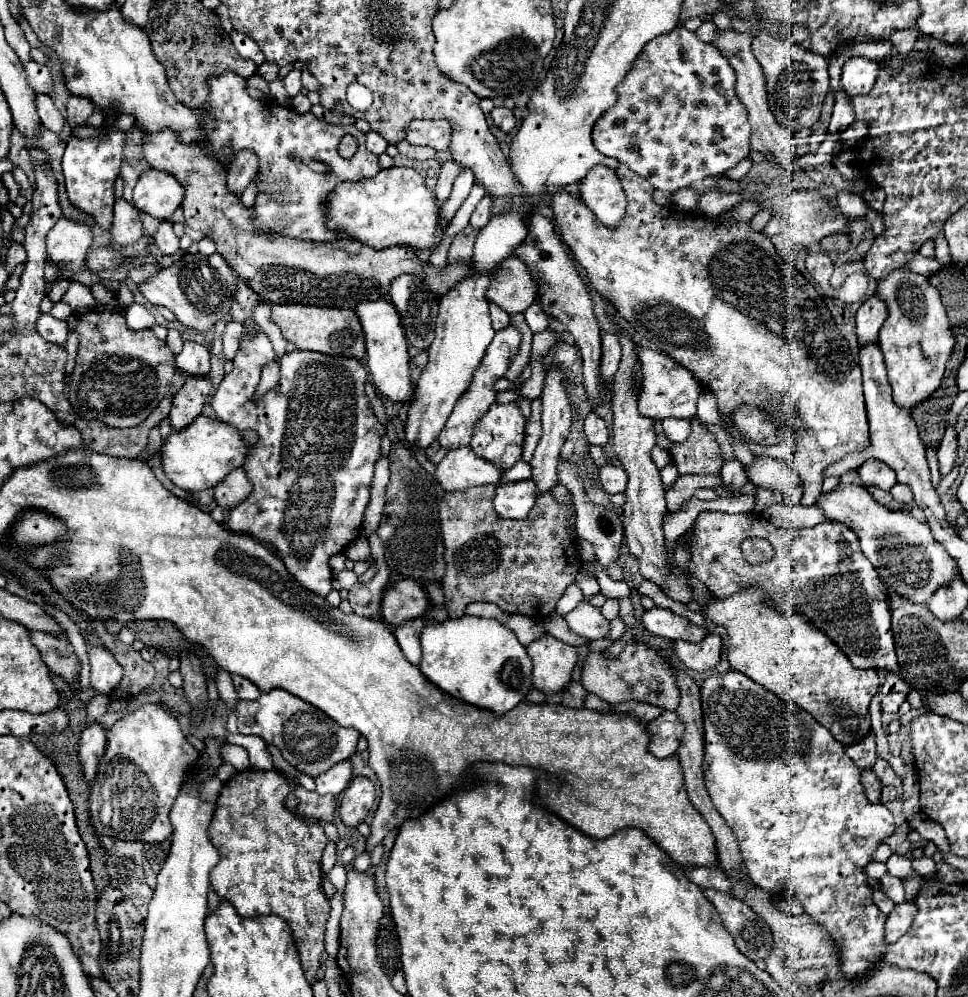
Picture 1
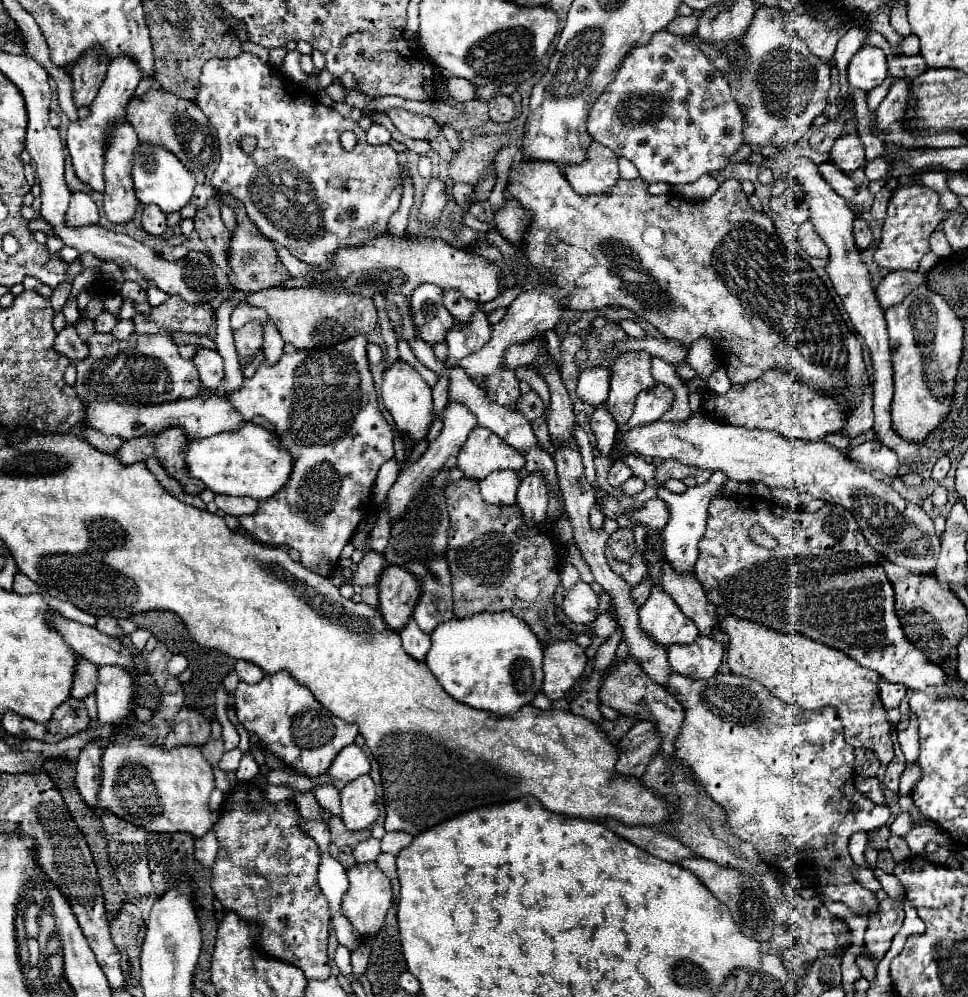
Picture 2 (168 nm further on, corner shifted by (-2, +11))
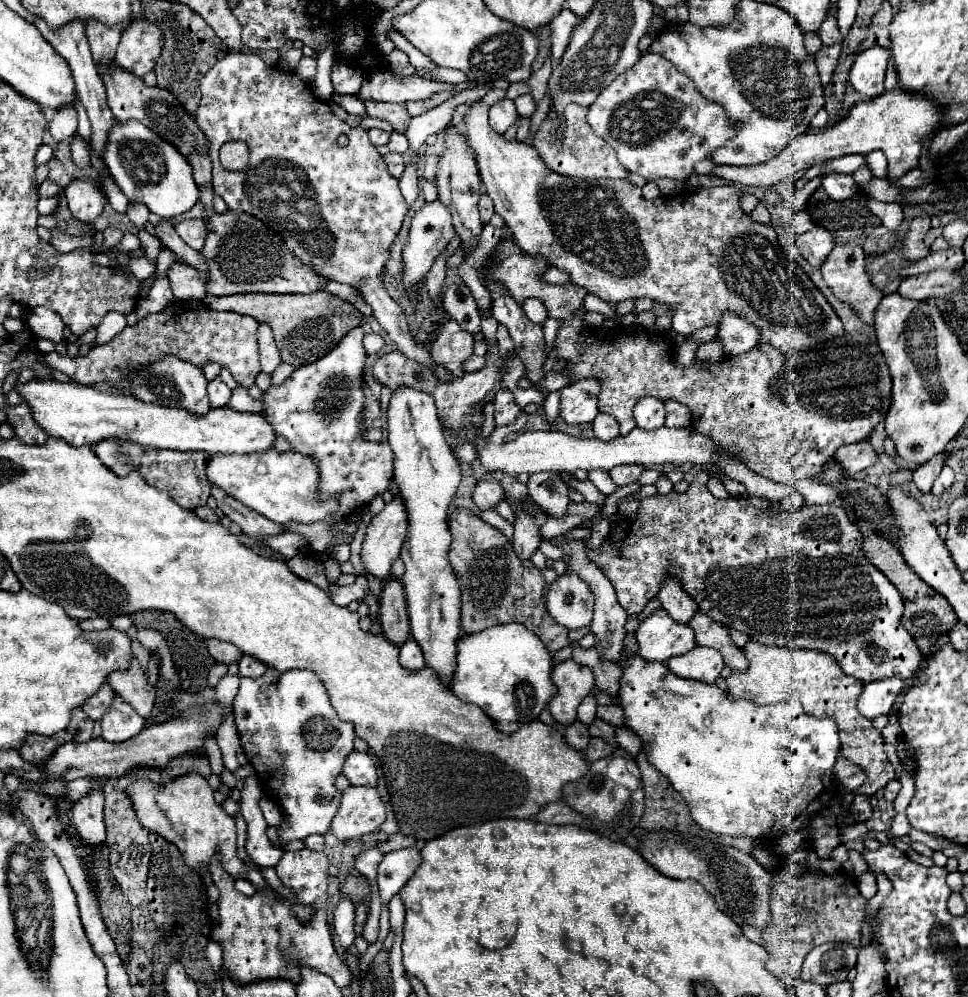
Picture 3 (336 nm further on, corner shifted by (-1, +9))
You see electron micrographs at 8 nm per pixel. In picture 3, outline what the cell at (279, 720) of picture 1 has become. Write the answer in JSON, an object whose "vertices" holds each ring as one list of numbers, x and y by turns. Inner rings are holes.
{"vertices":[[269,668,260,678,240,678,240,690,234,700,234,720,240,734,242,752,254,768,256,778,268,798,272,796,282,810,282,824,278,826,280,842,304,840,310,834,326,834,340,807,342,792,336,790,334,780,342,772,346,756,352,752,354,726,342,722,330,704,324,684,308,670,278,672]]}

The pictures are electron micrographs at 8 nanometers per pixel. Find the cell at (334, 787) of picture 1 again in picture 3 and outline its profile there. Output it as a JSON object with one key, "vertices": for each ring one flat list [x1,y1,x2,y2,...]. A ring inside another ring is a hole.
{"vertices":[[350,752,350,756,344,762,342,774,350,780,354,786,376,786,376,766,370,754,366,752]]}

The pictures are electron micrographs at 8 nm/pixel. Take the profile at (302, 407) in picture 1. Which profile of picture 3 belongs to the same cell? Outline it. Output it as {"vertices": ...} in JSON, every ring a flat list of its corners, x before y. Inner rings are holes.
{"vertices":[[360,326,350,330,350,334,346,334,342,338,342,342,338,342,338,346,330,354,326,354,324,358,320,358,314,364,294,370,290,374,290,378,284,380,282,386,270,386,270,390,264,392,264,396,262,396,262,402,266,406,264,416,272,424,276,434,284,436,288,442,292,442,292,446,300,454,312,456,314,462,318,464,320,496,330,498,330,496,338,494,338,500,340,500,338,514,326,518,324,522,316,522,316,524,292,524,290,528,286,526,288,532,296,532,296,534,304,536,308,540,310,550,314,550,314,552,324,552,326,548,330,548,330,544,334,542,330,526,334,522,346,518,358,506,372,502,376,496,382,496,390,488,390,482,392,482,392,450,390,450,390,446,378,444,378,442,366,442,362,438,362,434,366,430,362,424,362,410,364,410,362,372,364,372,364,364,366,364,366,352,362,346,362,338,364,338,364,332]]}

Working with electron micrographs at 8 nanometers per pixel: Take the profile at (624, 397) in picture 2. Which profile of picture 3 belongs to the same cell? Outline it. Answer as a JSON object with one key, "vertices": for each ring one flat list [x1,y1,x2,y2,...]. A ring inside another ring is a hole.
{"vertices":[[506,236,498,242,492,252,492,266,486,272,486,282,494,280,500,282,510,298,514,298,520,306,528,298,538,298,544,302,548,316,560,322,556,334,556,358,566,362,566,372,570,382,578,382,582,378,596,378,600,380,600,394,598,394,598,410,616,416,620,424,620,434,626,436,632,428,636,428,632,408,640,398,654,396,660,400,676,400,686,404,692,412,692,428,696,424,698,434,706,434,714,438,718,446,726,446,726,450,734,450,738,458,756,474,770,478,782,484,794,484,800,478,814,478,822,472,822,466,832,460,834,452,844,444,856,444,868,440,878,426,880,418,890,410,890,390,892,378,886,366,886,358,876,342,874,330,854,330,844,332,842,336,824,342,820,348,782,354,774,350,770,344,758,344,750,352,740,356,726,356,718,362,702,362,694,360,692,366,684,368,678,366,670,354,672,338,662,332,648,332,640,326,616,326,608,332,602,328,588,328,584,324,582,302,588,292,574,284,548,284,542,280,542,274,548,270,548,262,542,256,528,256,516,246,514,238]]}

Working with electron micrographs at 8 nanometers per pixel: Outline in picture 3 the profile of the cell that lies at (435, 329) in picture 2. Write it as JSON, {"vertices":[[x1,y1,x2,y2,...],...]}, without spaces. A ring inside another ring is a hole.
{"vertices":[[448,320,442,324,430,342,430,354,436,364,444,366,452,376,464,374,464,360,470,358,474,352,474,338,472,334,464,332,458,322]]}

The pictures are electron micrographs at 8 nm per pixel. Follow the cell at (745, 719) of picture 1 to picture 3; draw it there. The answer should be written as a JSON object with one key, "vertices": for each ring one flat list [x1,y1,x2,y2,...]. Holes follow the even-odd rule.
{"vertices":[[628,652,626,654,626,664,622,668,620,676,620,690,618,690,618,700,624,710,624,726,632,730,640,740,642,748,648,754,648,762,664,774,670,784,674,786,676,792,682,794,686,800,692,818,696,820,698,826,702,826,708,832,714,834,728,834,728,836,748,836,752,840,766,840,766,838,780,838,784,832,798,830,806,824,806,820,812,818,812,814,824,810,828,802,836,796,836,784,834,784,834,774,832,768,836,764,836,758,840,754,840,740,838,740,838,728,832,718,814,718,808,716,802,710,800,702,786,702,786,704,776,704,776,706,756,706,750,700,730,700,726,692,716,688,714,684,698,682,698,680,684,680,672,674,664,664,660,662,646,662,638,654]]}

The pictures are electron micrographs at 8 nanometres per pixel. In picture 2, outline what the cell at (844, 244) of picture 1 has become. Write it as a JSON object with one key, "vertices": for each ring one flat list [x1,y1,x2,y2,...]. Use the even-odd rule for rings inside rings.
{"vertices":[[857,218,857,220,853,222,853,238,855,238,855,244,857,244,859,250,867,248,867,246,871,244,871,240,873,240,873,236,871,236,871,228,869,228,869,222]]}

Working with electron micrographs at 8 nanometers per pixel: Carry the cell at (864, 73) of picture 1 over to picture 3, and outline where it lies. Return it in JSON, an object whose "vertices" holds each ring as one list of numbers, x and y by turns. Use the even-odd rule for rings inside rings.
{"vertices":[[872,46,860,52,850,70,852,88,866,98,874,98,882,94,888,60,890,60,890,54,882,46]]}

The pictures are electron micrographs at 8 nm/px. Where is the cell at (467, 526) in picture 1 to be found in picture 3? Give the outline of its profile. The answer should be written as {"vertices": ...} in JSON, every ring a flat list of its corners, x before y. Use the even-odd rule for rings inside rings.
{"vertices":[[456,508,450,514,448,526,452,532,450,564,462,586,462,630,466,634,476,634,490,626,518,622,534,632,550,654,568,646,568,628,558,626,546,612,542,600,546,582,530,560,520,560,498,528,486,524,466,508]]}

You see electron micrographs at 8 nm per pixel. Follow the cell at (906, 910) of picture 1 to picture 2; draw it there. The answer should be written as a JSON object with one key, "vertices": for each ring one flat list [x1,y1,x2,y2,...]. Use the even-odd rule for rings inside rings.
{"vertices":[[885,898,881,902,879,914,869,918,869,928,865,932,865,948,877,960,889,950,893,936,899,932,903,924,903,902,895,898]]}

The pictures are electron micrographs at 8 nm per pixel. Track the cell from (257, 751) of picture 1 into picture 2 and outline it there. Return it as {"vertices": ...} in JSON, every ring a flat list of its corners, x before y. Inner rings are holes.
{"vertices":[[279,786,279,788,267,788,265,790,265,798,269,802,283,802,287,798,291,798,295,792,289,786]]}

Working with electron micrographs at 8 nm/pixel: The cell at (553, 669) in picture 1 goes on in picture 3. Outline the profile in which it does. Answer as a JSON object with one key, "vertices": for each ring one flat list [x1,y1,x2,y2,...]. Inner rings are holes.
{"vertices":[[566,660,554,666,552,682,558,688,558,696,550,700,548,710,556,722,570,726,576,720,576,708,594,688,594,674,588,666]]}

